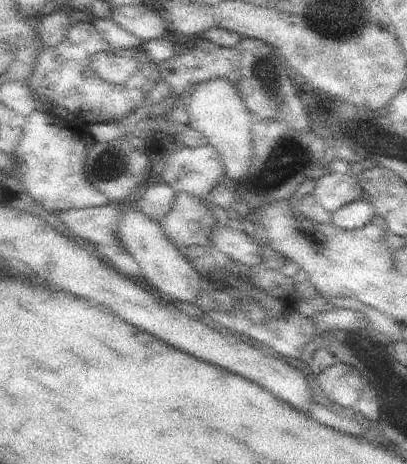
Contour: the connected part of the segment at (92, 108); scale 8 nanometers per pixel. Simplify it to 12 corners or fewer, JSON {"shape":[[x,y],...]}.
{"shape":[[93,23],[45,47],[27,85],[89,125],[139,109],[159,61],[130,50],[139,69],[123,84],[91,67],[116,53]]}

